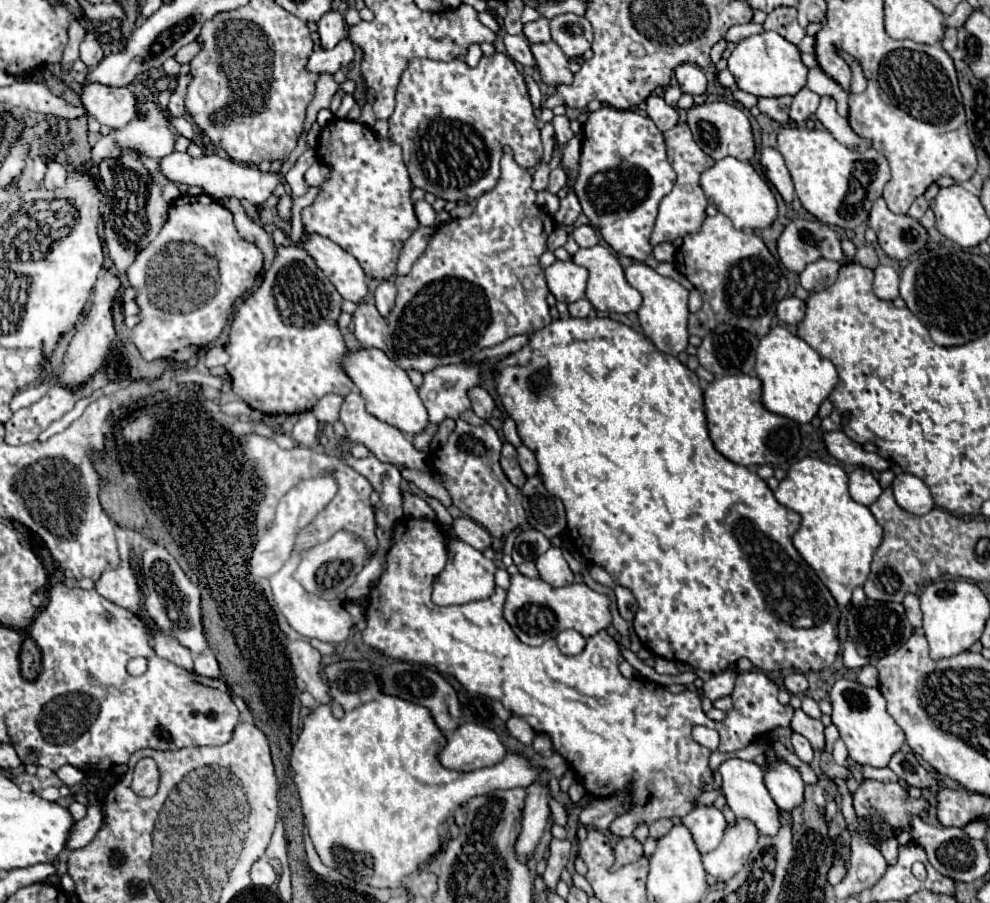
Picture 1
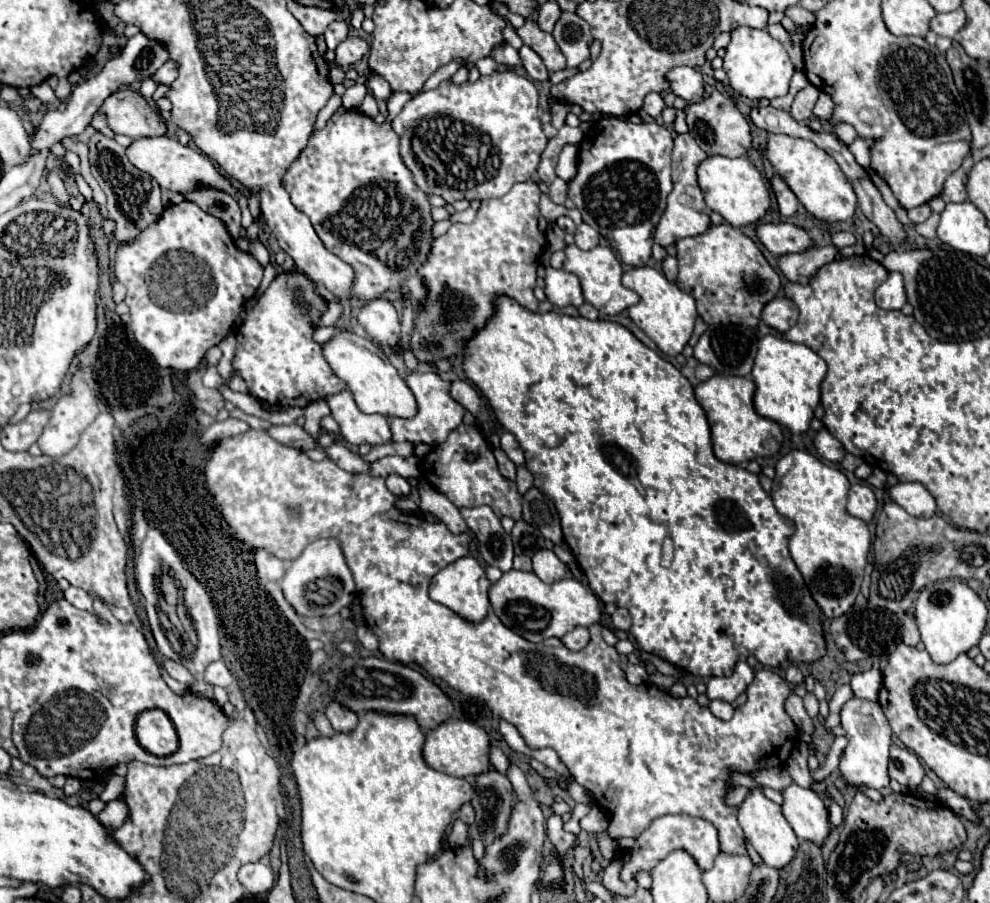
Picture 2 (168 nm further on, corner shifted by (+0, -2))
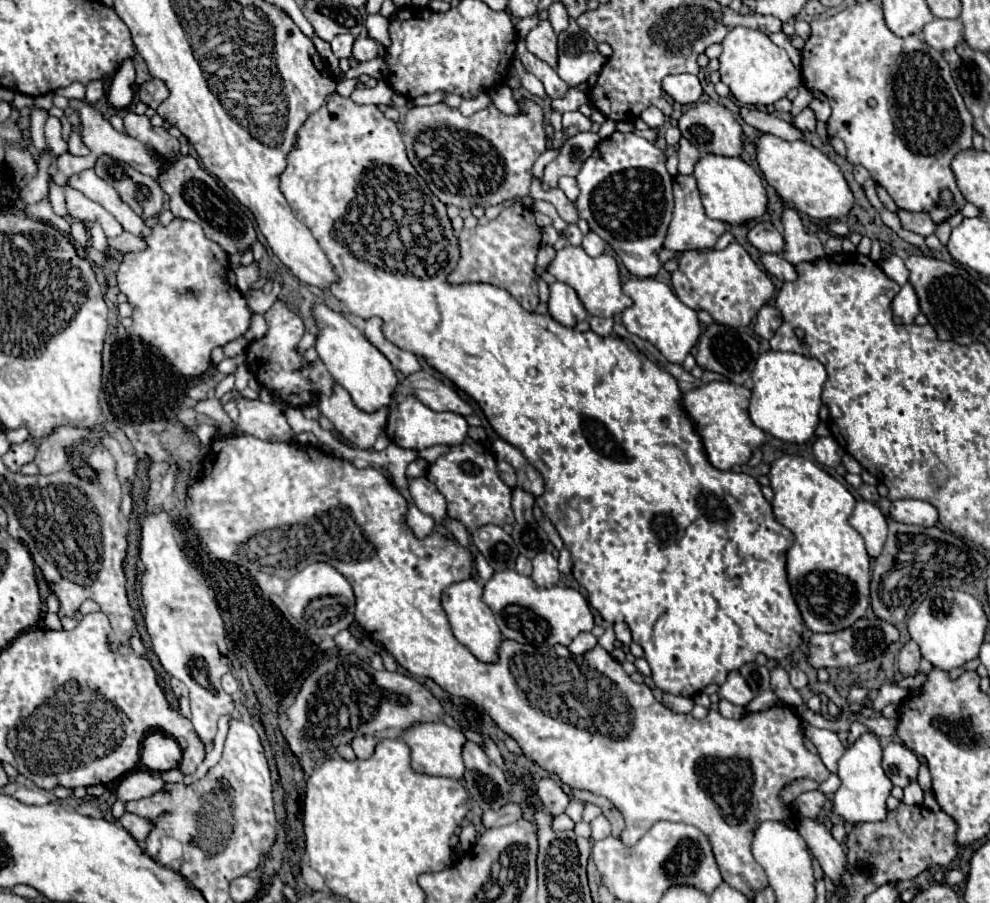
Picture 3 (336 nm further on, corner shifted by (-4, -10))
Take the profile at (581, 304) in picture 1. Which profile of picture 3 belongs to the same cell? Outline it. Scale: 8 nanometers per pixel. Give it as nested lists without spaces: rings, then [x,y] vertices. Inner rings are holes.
[[[590,316],[590,318],[588,318],[588,322],[590,322],[590,328],[592,328],[598,336],[610,336],[610,334],[612,334],[612,324],[614,324],[614,320],[612,320],[612,318]]]

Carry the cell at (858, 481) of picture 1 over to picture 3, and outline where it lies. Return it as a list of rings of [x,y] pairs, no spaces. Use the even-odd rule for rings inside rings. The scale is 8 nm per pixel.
[[[860,500],[854,508],[854,512],[850,514],[850,520],[852,528],[856,528],[864,542],[866,542],[866,548],[868,548],[868,554],[872,558],[876,558],[884,546],[884,540],[886,540],[886,520],[880,512],[878,506],[874,506],[872,502],[866,502],[866,500]]]

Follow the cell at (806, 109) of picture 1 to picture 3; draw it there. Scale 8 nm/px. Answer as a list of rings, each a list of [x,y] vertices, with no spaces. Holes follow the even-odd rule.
[[[804,108],[798,116],[794,116],[794,126],[798,126],[804,132],[814,132],[816,128],[816,118],[810,108]]]

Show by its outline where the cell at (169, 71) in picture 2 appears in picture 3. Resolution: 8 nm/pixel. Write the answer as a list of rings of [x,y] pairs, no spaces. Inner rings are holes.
[[[150,78],[138,90],[140,100],[146,102],[150,108],[158,108],[168,98],[168,94],[170,94],[170,90],[168,90],[168,86],[160,78]]]

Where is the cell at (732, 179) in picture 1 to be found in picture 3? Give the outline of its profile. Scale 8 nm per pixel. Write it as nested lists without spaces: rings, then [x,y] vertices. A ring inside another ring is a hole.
[[[708,154],[696,162],[694,178],[698,180],[698,190],[700,190],[706,214],[714,220],[720,220],[730,226],[740,226],[750,220],[758,220],[766,212],[768,198],[766,198],[764,182],[760,174],[742,158]]]

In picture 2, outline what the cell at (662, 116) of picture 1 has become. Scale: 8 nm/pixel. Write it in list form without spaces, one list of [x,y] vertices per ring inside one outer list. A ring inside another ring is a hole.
[[[652,92],[652,94],[648,94],[646,98],[644,98],[644,106],[642,106],[652,118],[656,118],[656,116],[660,116],[660,112],[664,110],[664,102],[662,102],[662,96],[660,94],[656,94],[656,92]]]

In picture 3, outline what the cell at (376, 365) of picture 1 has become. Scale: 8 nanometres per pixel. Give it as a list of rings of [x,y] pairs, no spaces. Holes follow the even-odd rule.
[[[324,304],[314,306],[312,312],[320,326],[316,338],[316,350],[320,360],[326,364],[328,372],[332,374],[334,382],[346,388],[354,404],[364,412],[376,412],[380,408],[392,406],[398,378],[392,364],[386,360],[386,356],[382,356],[382,352],[376,346],[372,346],[366,340],[366,336],[350,324],[350,320],[344,314],[338,314]]]

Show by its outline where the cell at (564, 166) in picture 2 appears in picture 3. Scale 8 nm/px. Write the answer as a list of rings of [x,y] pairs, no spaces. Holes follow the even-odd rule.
[[[564,176],[562,180],[560,180],[560,188],[564,190],[564,194],[574,202],[576,200],[576,196],[578,196],[578,182],[576,182],[576,178],[570,178],[570,176]]]

